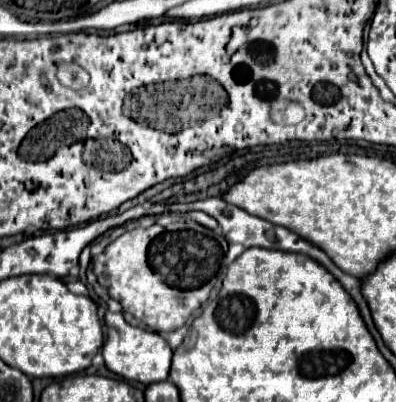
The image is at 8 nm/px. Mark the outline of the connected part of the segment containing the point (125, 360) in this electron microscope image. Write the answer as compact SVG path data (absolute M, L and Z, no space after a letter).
M106 311L104 323L108 327L108 337L102 345L102 357L106 367L120 375L126 381L138 381L138 383L156 383L156 381L166 381L170 373L170 361L172 361L172 349L168 343L150 331L136 329L128 325L122 317L122 313L112 313Z

